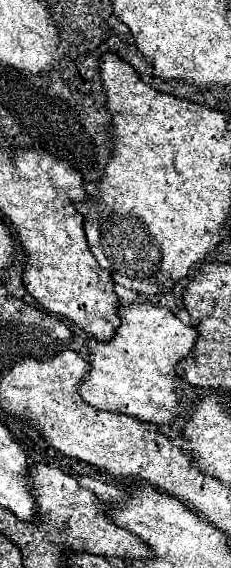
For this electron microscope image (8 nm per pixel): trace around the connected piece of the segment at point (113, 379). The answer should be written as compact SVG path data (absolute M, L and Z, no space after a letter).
M147 303L129 305L129 307L121 307L119 315L121 315L121 325L119 325L119 329L111 341L99 343L95 339L89 339L91 371L89 371L89 377L85 379L85 383L81 385L79 393L87 403L91 403L97 409L128 415L133 419L143 419L145 423L159 425L159 429L163 425L171 425L171 423L175 423L177 417L185 415L183 399L181 399L181 395L177 391L177 383L175 383L175 379L179 377L177 365L185 357L193 355L199 333L195 327L185 325L181 319L177 319L165 307L155 307L155 305L147 305Z

